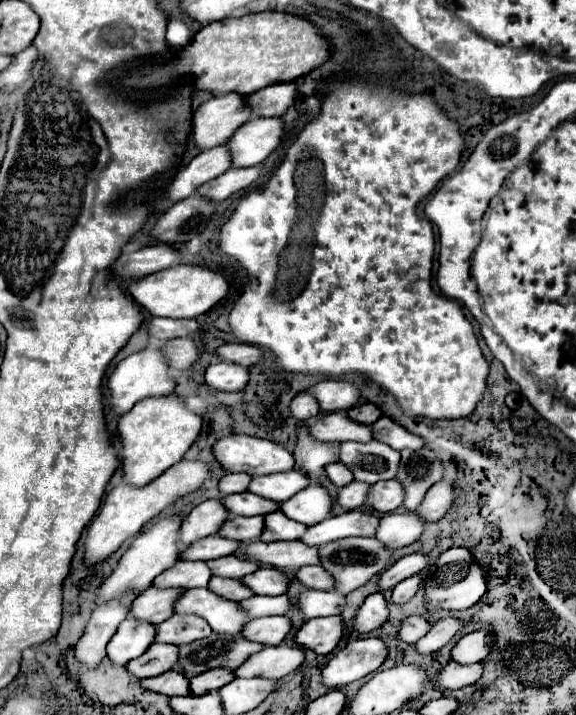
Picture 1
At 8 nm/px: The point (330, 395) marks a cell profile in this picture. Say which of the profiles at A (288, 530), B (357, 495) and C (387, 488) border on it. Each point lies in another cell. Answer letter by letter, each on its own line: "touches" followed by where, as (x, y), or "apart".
A: apart
B: apart
C: apart

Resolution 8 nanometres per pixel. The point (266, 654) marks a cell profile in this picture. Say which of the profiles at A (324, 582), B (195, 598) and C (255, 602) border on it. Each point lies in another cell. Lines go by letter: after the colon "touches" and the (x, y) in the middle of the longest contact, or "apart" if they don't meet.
A: apart
B: apart
C: apart

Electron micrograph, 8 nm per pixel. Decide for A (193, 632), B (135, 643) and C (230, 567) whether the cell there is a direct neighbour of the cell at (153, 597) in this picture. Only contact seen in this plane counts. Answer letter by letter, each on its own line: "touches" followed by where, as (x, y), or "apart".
A: touches (165, 620)
B: touches (142, 620)
C: apart

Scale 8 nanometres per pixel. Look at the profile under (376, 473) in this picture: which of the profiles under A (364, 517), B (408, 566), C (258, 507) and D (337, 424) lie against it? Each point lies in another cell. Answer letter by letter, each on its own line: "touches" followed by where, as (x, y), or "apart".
A: apart
B: apart
C: apart
D: touches (355, 440)

